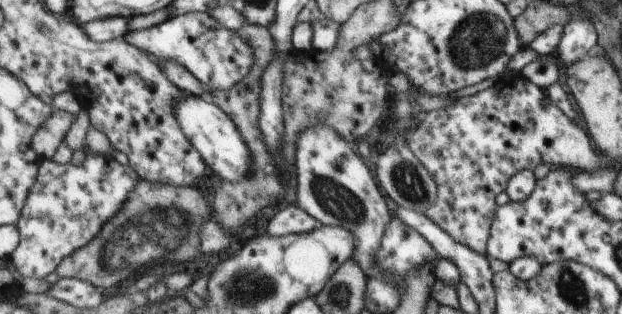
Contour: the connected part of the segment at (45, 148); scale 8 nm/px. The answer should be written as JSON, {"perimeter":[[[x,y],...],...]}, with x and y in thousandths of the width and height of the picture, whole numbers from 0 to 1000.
{"perimeter":[[[88,344],[88,369],[71,392],[53,443],[55,481],[69,503],[84,506],[117,385],[119,373],[114,360]]]}

